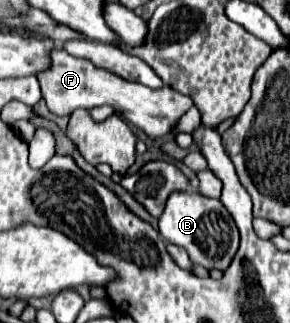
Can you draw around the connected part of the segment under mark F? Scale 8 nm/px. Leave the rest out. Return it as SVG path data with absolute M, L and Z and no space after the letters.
M54 48L50 52L50 68L38 72L36 78L40 82L42 98L46 100L46 106L52 114L70 116L76 108L92 110L96 106L110 104L116 108L120 116L124 116L134 126L142 128L150 138L168 134L176 120L192 106L192 100L188 96L176 94L176 90L168 86L164 86L164 90L148 90L146 86L140 86L136 82L124 82L124 78L108 70L102 70L88 60L76 58L60 48Z

